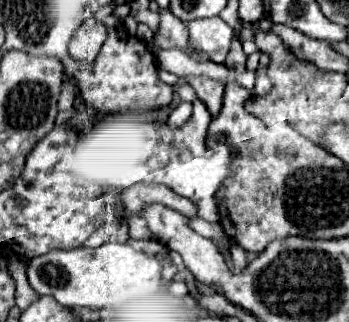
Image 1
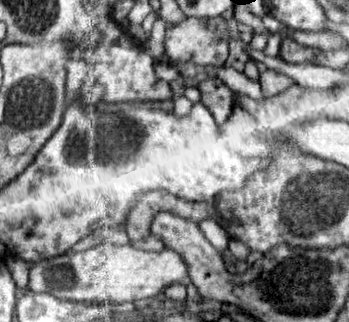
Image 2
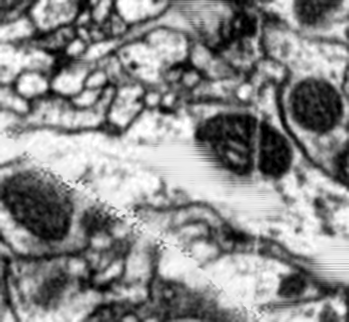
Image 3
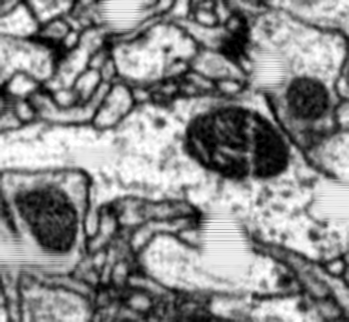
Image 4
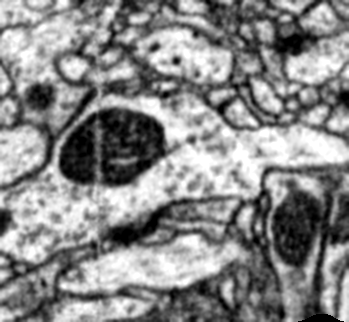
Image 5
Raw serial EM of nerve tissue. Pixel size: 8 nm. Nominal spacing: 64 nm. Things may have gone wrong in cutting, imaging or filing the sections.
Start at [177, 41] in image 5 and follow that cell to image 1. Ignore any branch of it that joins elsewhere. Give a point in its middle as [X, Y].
[213, 35]

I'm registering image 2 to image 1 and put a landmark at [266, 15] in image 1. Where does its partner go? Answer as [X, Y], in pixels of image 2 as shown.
[269, 14]

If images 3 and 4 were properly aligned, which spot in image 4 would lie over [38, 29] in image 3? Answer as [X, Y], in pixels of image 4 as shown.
[31, 24]

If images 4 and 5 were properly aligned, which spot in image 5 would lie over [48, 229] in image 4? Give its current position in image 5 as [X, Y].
[300, 229]

